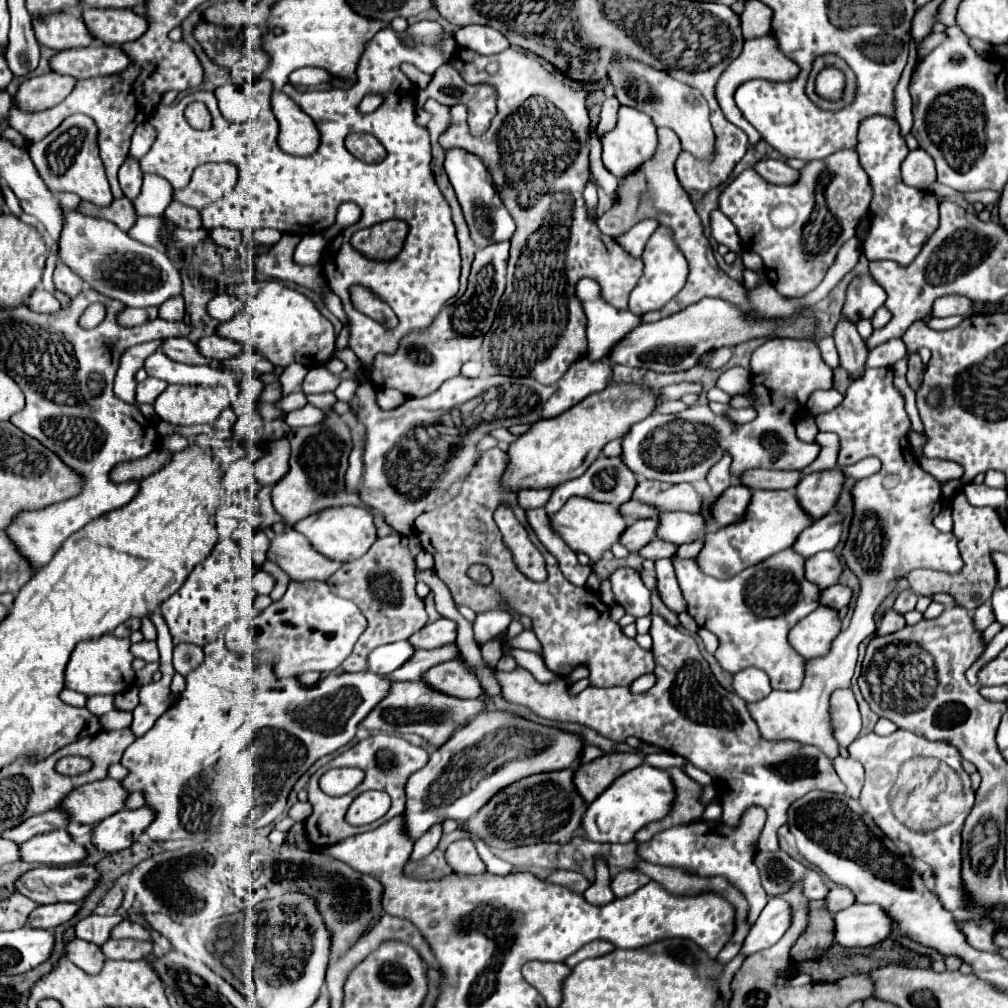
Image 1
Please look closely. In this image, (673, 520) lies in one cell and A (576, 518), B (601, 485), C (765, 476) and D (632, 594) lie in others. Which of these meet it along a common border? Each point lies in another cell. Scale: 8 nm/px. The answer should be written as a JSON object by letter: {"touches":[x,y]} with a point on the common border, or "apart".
{"A":"apart","B":"apart","C":"apart","D":"apart"}

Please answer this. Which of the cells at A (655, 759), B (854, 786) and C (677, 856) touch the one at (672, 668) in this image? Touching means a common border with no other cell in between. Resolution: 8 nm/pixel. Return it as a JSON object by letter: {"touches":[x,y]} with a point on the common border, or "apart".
{"A":{"touches":[671,752]},"B":{"touches":[839,776]},"C":{"touches":[739,820]}}

